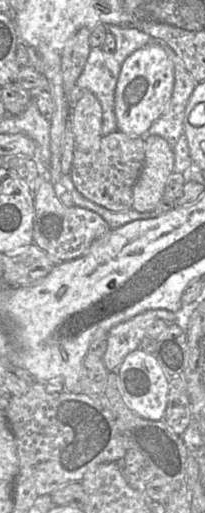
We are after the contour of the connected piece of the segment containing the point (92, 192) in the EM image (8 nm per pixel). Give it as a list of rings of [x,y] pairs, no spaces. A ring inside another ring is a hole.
[[[120,131],[103,135],[98,151],[74,151],[71,178],[76,189],[87,199],[111,211],[131,210],[134,186],[145,159],[145,140]]]

